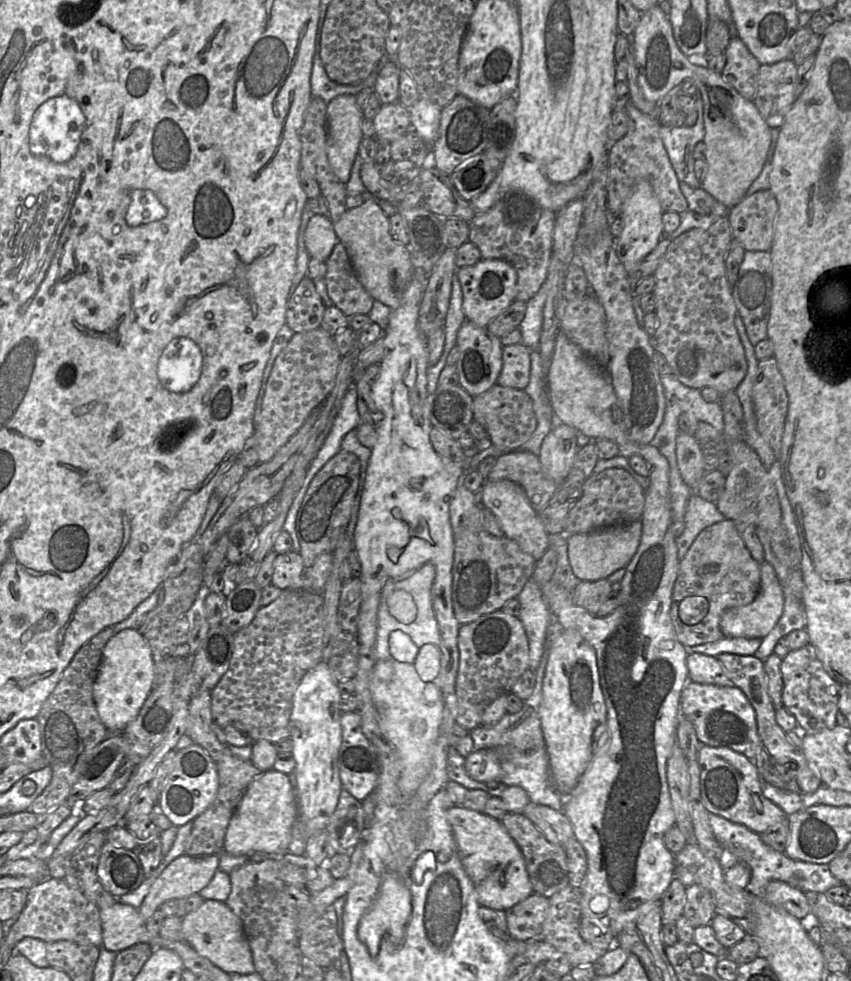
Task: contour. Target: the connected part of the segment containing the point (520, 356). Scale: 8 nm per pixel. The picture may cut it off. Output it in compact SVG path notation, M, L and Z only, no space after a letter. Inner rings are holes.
M522 343L503 347L498 385L520 390L526 388L530 379L530 351Z

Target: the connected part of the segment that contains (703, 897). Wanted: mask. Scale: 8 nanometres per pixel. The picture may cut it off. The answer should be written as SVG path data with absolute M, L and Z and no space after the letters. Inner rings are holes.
M699 884L685 888L683 916L694 928L710 924L715 914L714 899L708 889Z

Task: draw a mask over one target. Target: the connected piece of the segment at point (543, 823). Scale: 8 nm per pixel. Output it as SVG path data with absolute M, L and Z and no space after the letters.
M530 802L521 814L532 821L545 838L555 845L563 847L574 838L573 826L563 811Z

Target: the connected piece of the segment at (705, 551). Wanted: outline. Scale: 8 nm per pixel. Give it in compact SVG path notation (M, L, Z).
M724 519L703 529L680 560L673 587L670 616L677 640L686 648L692 648L722 639L720 619L723 612L750 604L759 592L760 581L760 563L751 556L732 520Z

